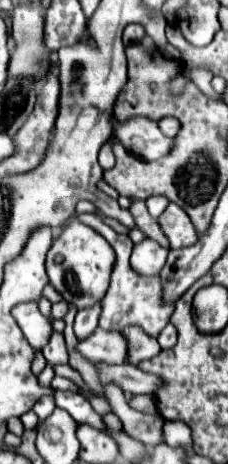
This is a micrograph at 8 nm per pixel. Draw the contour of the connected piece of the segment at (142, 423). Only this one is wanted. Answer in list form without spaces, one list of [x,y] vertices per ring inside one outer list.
[[[109,382],[105,386],[105,396],[113,406],[113,412],[119,416],[119,420],[123,422],[123,428],[129,436],[137,438],[139,442],[143,442],[145,446],[153,448],[159,442],[163,442],[163,434],[161,434],[161,426],[163,426],[163,418],[159,414],[149,416],[149,414],[141,414],[139,410],[133,410],[127,406],[127,400],[123,396],[121,386],[117,386],[115,382]]]

